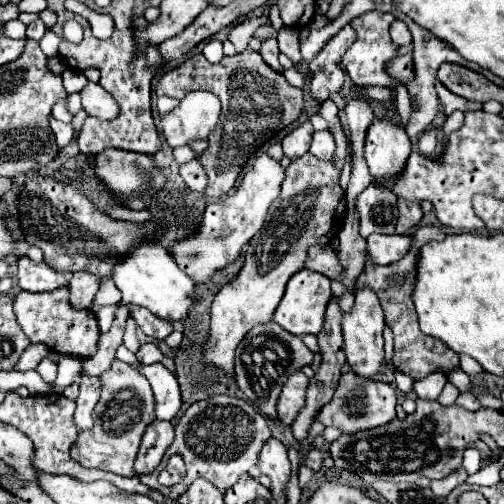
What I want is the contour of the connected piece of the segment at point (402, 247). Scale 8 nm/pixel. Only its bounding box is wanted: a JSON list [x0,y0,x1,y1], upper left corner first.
[367,235,411,265]

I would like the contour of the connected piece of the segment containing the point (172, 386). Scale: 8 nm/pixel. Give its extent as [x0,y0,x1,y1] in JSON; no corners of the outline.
[117,345,183,421]

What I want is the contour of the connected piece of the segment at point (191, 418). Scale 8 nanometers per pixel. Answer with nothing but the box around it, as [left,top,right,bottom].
[139,395,271,499]

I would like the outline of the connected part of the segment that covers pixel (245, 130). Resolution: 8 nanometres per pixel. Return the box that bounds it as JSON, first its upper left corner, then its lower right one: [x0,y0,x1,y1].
[155,49,303,197]

